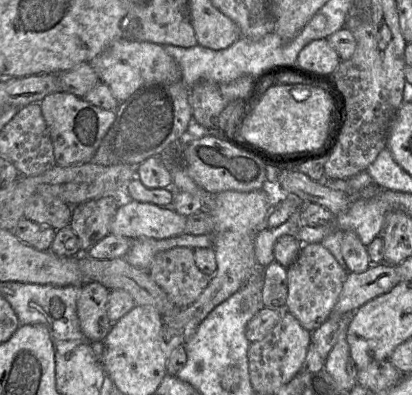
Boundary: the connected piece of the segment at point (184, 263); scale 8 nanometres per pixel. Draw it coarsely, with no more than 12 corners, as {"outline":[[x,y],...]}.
{"outline":[[194,250],[158,253],[148,272],[179,308],[210,281]]}

